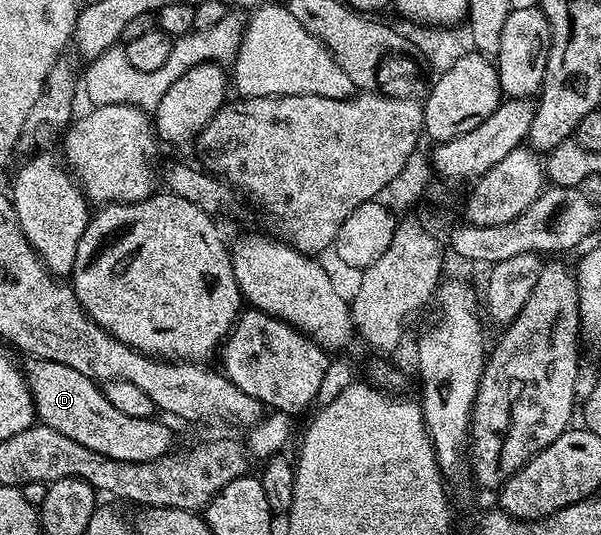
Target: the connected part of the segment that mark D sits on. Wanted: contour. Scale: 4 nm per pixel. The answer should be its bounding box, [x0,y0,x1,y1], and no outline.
[23,357,173,461]

